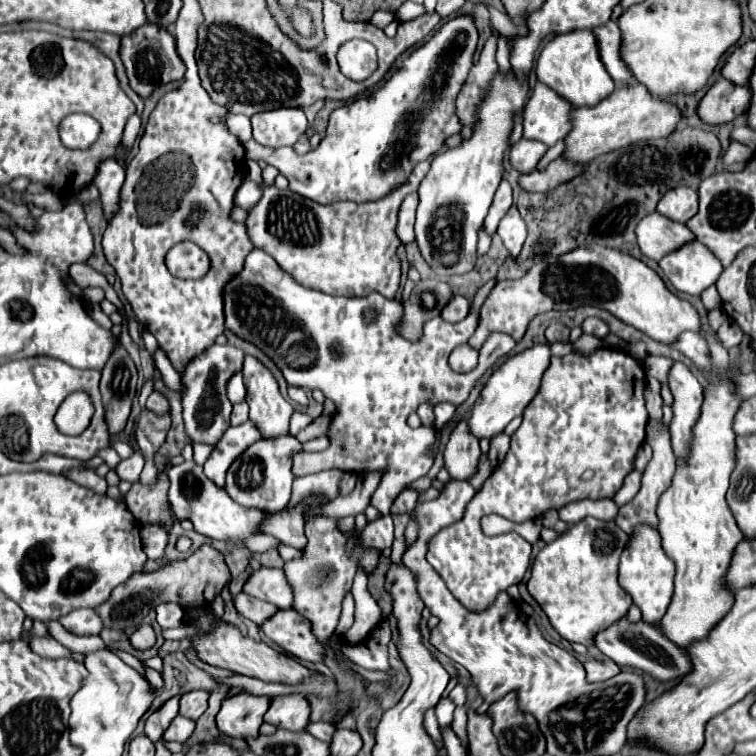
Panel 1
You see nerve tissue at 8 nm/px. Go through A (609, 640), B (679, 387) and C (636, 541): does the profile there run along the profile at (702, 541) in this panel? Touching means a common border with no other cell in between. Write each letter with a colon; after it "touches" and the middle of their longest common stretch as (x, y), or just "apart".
A: touches (671, 640)
B: touches (692, 428)
C: touches (675, 571)

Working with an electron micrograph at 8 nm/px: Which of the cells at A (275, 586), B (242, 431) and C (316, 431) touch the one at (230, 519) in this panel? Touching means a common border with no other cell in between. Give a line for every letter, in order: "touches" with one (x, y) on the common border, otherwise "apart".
A: apart
B: touches (210, 479)
C: apart

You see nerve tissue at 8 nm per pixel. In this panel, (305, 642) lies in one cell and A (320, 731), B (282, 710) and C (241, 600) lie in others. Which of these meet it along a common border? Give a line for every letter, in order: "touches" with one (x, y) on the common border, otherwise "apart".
A: apart
B: apart
C: touches (269, 618)

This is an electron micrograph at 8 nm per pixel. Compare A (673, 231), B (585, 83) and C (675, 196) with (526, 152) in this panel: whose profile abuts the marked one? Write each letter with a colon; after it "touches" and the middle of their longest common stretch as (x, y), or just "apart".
A: apart
B: apart
C: apart

